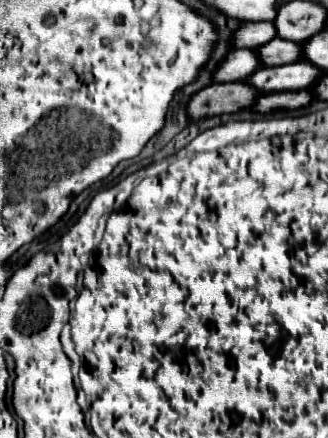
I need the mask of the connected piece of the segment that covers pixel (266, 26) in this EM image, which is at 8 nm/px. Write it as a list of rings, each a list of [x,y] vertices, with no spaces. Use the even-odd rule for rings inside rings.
[[[244,22],[234,34],[236,48],[260,48],[276,38],[276,28],[272,22]]]

